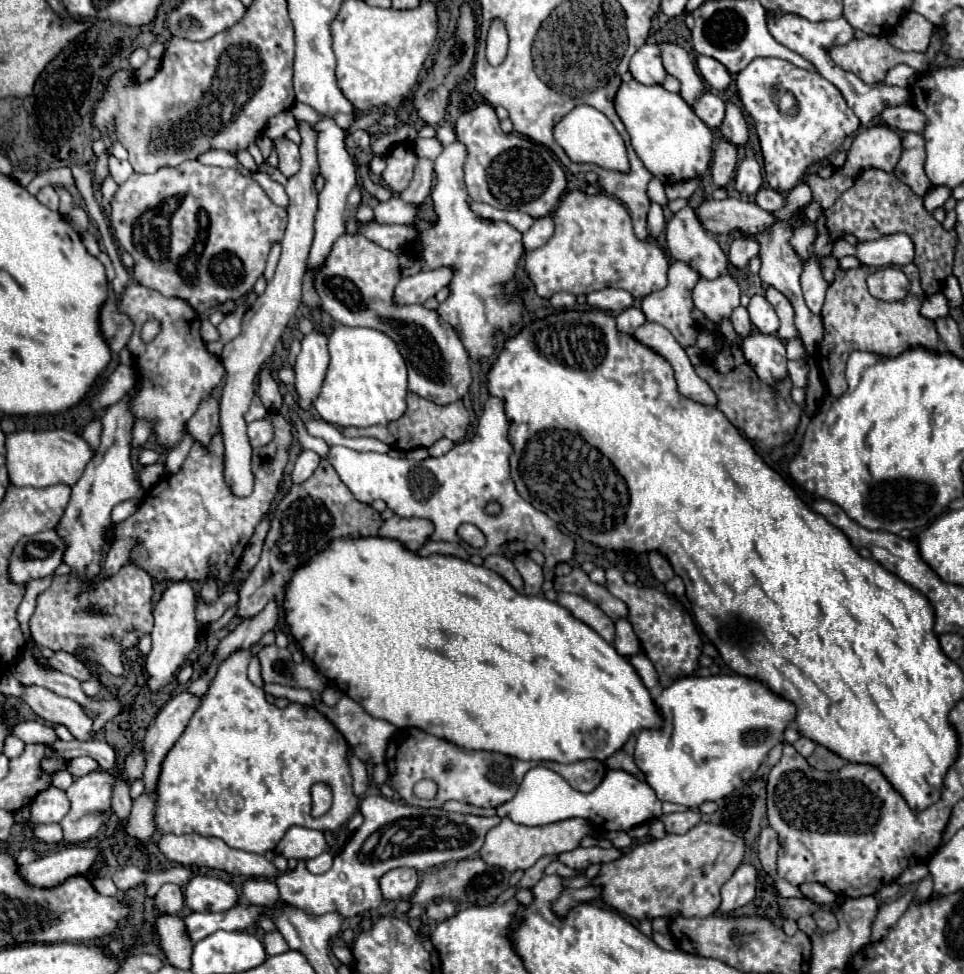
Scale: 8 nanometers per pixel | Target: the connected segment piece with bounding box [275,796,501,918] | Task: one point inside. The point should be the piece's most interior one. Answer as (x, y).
(393, 835)

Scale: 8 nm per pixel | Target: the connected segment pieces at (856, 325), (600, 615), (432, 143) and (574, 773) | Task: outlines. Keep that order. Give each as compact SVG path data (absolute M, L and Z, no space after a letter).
M859 266L853 270L837 268L835 282L829 286L825 296L825 304L821 310L825 340L819 348L819 370L831 396L841 396L847 390L845 364L849 354L855 350L869 350L887 358L895 358L911 348L925 348L929 352L937 352L939 346L935 324L919 314L921 302L925 300L925 292L919 284L919 272L913 270L913 284L907 294L907 302L883 302L873 298L867 290L867 276L871 272L873 268L869 266Z
M561 592L557 602L567 608L575 618L583 620L585 624L589 624L601 638L605 638L609 644L613 644L615 638L615 622L595 604L591 604L589 600L583 600L583 596L577 594L565 594Z
M419 138L419 140L415 140L415 154L417 156L435 160L441 154L441 150L443 150L443 146L435 138L427 138L427 140Z
M579 760L571 764L547 762L547 768L563 776L569 782L569 786L573 786L579 792L595 790L607 772L605 764L599 760Z

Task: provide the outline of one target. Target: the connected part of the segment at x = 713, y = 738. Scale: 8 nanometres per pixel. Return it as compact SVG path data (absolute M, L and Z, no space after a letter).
M737 674L675 680L675 684L663 688L661 696L655 698L655 706L663 716L663 726L657 730L645 728L635 734L633 760L659 800L687 808L699 808L707 800L715 802L729 796L737 786L743 786L757 772L767 752L781 742L785 726L795 718L791 702L775 696L761 682Z

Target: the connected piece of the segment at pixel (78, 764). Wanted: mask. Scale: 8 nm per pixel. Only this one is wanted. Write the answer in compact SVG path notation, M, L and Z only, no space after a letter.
M75 758L67 766L67 770L73 776L79 776L79 772L89 772L89 770L97 770L97 768L99 768L99 764L93 758Z

